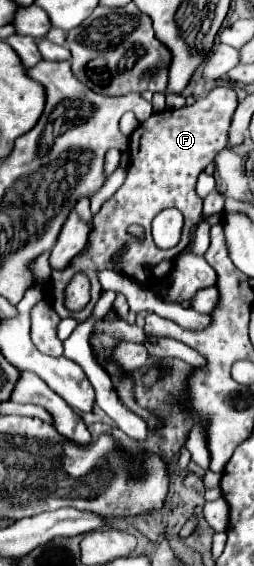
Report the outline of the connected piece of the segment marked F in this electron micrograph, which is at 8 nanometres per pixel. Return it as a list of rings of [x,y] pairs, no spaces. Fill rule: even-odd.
[[[217,86],[203,100],[197,100],[191,106],[155,112],[151,118],[141,122],[139,128],[129,136],[131,162],[129,162],[127,178],[125,178],[123,186],[95,214],[95,226],[89,236],[89,240],[91,240],[89,252],[75,256],[71,266],[67,266],[65,270],[61,270],[61,272],[53,270],[53,276],[51,276],[53,302],[51,302],[51,306],[55,308],[55,312],[61,318],[73,316],[79,322],[89,318],[95,302],[101,296],[101,284],[97,282],[95,270],[101,270],[101,268],[111,270],[113,268],[111,256],[121,248],[127,248],[127,254],[123,256],[123,260],[119,264],[119,270],[125,276],[129,276],[137,282],[163,280],[163,274],[167,274],[167,270],[163,270],[161,264],[165,264],[165,268],[171,268],[173,258],[179,256],[183,248],[189,244],[193,228],[199,226],[201,222],[207,222],[207,218],[203,216],[203,210],[201,210],[203,202],[201,202],[201,198],[195,196],[195,182],[197,182],[197,176],[205,170],[205,166],[215,160],[217,152],[227,148],[229,126],[231,126],[231,116],[235,112],[235,108],[237,108],[235,90],[229,86]],[[163,208],[177,208],[185,216],[183,238],[171,250],[159,250],[151,238],[151,220]],[[131,224],[143,226],[143,230],[145,230],[143,240],[137,240],[135,236],[131,236],[127,232],[127,228]],[[79,272],[85,274],[91,282],[91,300],[83,310],[71,312],[65,308],[65,288],[67,288],[69,280]]]

